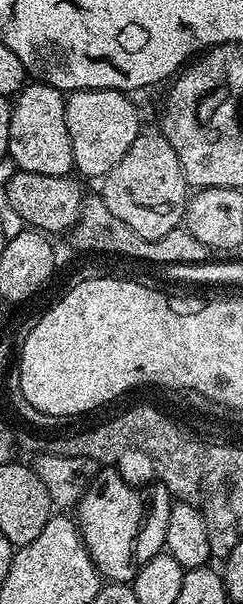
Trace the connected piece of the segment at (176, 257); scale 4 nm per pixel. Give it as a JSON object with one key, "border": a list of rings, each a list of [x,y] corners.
{"border":[[[88,194],[84,198],[79,222],[71,228],[69,238],[83,251],[104,251],[107,255],[124,255],[127,259],[144,259],[147,263],[157,263],[157,265],[206,263],[209,259],[209,248],[201,241],[197,241],[197,237],[193,237],[193,233],[189,233],[186,226],[175,227],[160,239],[146,239],[133,233],[133,229],[125,225],[125,221],[113,217],[113,213],[109,213],[105,201],[98,194]]]}

